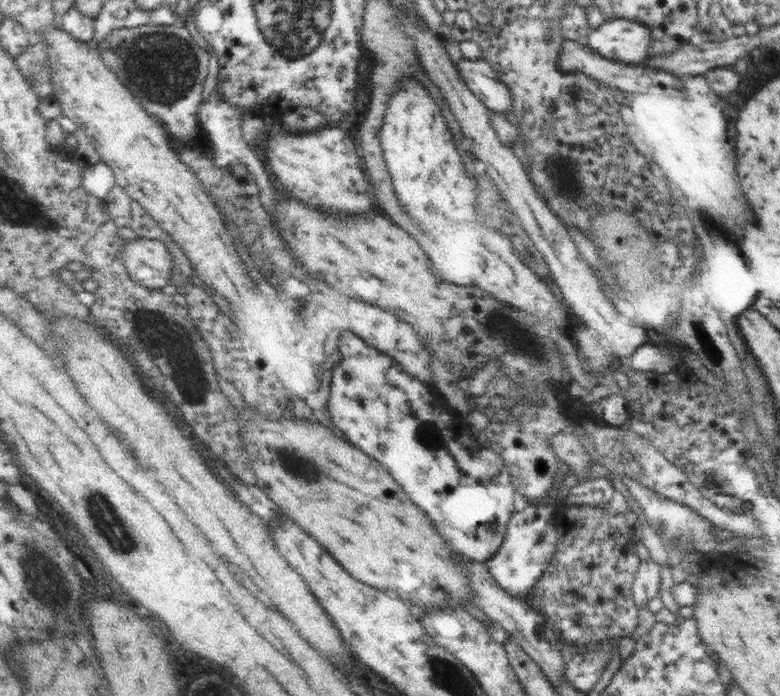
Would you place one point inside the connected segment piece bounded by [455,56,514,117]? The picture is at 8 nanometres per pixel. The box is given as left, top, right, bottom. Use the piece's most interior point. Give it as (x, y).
(480, 77)

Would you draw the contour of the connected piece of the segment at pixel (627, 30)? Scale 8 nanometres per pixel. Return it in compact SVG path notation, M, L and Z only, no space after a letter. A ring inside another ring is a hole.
M626 18L595 19L585 44L608 59L639 64L651 56L652 31L644 23Z

